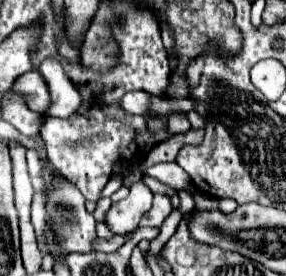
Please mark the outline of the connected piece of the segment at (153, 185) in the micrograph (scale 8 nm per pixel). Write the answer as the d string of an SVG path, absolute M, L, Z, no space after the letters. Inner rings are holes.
M143 176L143 182L151 188L151 192L165 192L165 194L169 194L171 198L173 198L173 208L177 208L179 206L179 198L177 198L177 194L169 188L169 186L165 186L165 184L161 184L161 182L157 182L155 178L149 178L149 176Z

